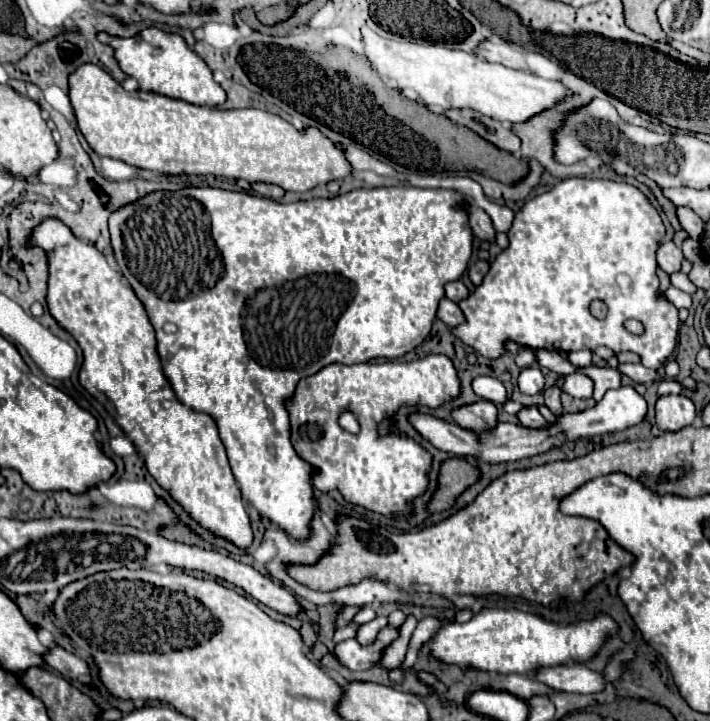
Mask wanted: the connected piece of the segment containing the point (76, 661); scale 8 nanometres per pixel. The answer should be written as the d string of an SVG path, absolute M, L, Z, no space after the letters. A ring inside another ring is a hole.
M49 648L43 654L43 662L45 668L61 674L63 678L77 678L87 672L87 664L63 648Z

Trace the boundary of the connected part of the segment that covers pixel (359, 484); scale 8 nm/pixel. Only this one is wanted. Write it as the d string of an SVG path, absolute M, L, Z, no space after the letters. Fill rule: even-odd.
M427 356L423 360L413 360L409 362L365 362L365 364L329 364L321 368L317 374L307 376L299 380L293 396L285 402L285 408L289 412L289 430L291 430L291 444L295 452L315 468L313 474L313 486L329 492L333 488L341 490L345 500L355 502L359 506L365 506L369 510L381 512L381 514L395 514L395 516L405 516L409 514L407 500L421 494L427 488L427 470L431 466L431 454L423 450L417 442L399 436L399 434L389 434L389 436L379 436L377 428L383 418L391 416L401 404L413 406L413 404L423 404L429 408L437 408L441 402L449 400L459 392L459 380L457 372L447 356ZM341 410L351 410L359 422L361 422L361 432L359 434L349 434L337 424L337 416Z

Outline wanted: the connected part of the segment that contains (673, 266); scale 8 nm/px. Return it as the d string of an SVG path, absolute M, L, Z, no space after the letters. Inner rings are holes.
M663 242L657 250L657 264L661 266L661 270L665 270L667 274L677 272L683 260L683 252L679 246L675 246L673 242Z

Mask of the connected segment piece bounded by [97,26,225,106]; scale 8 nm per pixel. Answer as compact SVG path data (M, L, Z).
M143 28L137 36L121 38L109 32L99 32L97 40L111 46L119 68L139 82L141 90L163 94L167 98L177 98L195 106L219 106L225 102L225 90L213 80L211 68L205 60L193 52L185 38L177 32L165 32L161 28Z

